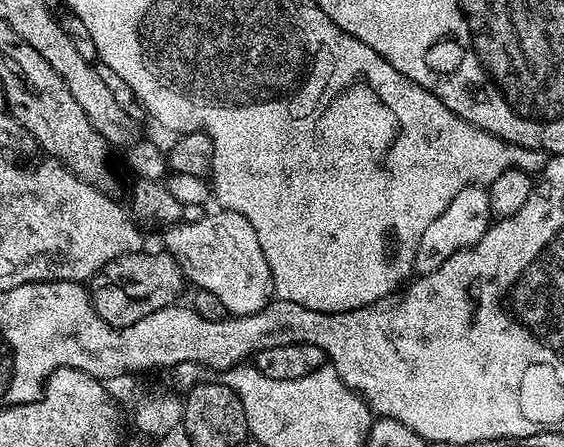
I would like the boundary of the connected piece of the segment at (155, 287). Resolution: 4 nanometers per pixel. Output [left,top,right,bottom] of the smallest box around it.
[86,252,186,330]

